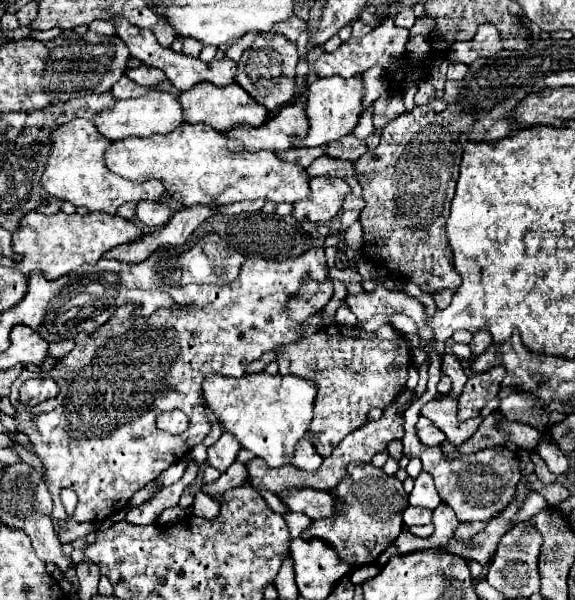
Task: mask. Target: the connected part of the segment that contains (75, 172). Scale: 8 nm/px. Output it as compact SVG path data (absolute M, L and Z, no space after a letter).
M75 118L61 128L57 128L51 136L53 150L49 164L43 172L41 184L43 188L75 206L85 206L89 212L105 212L115 214L117 208L125 202L141 202L141 200L153 200L159 202L165 194L165 186L161 180L147 180L147 182L133 182L127 178L121 178L113 174L105 166L105 154L111 148L113 140L101 136L101 132L95 128L91 120Z

